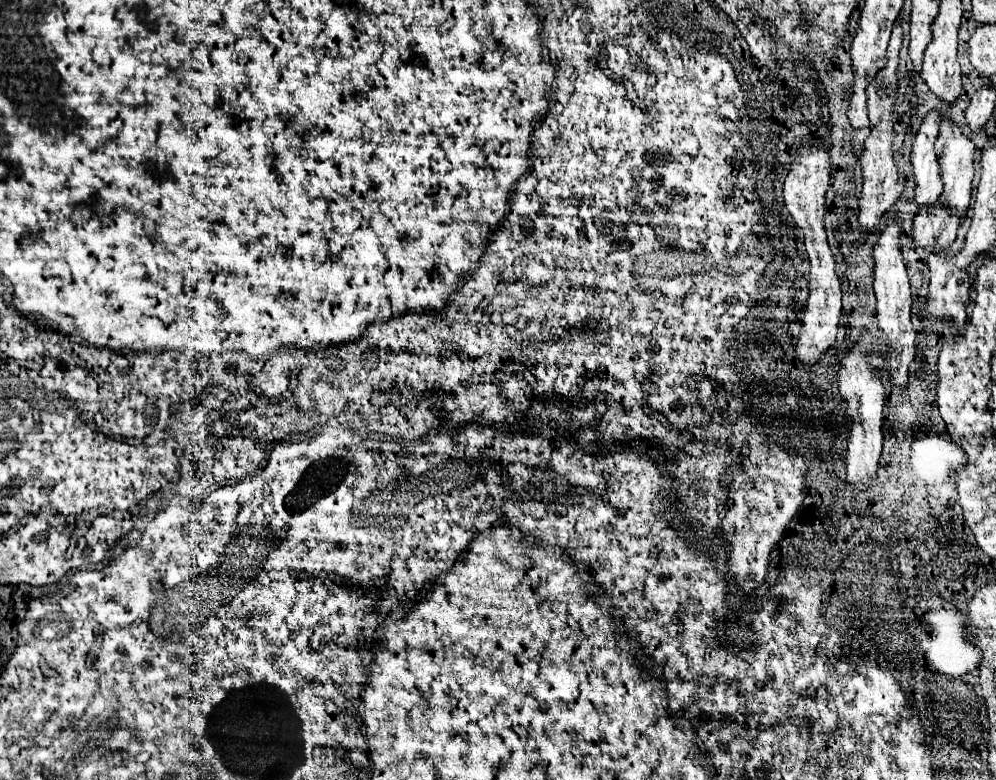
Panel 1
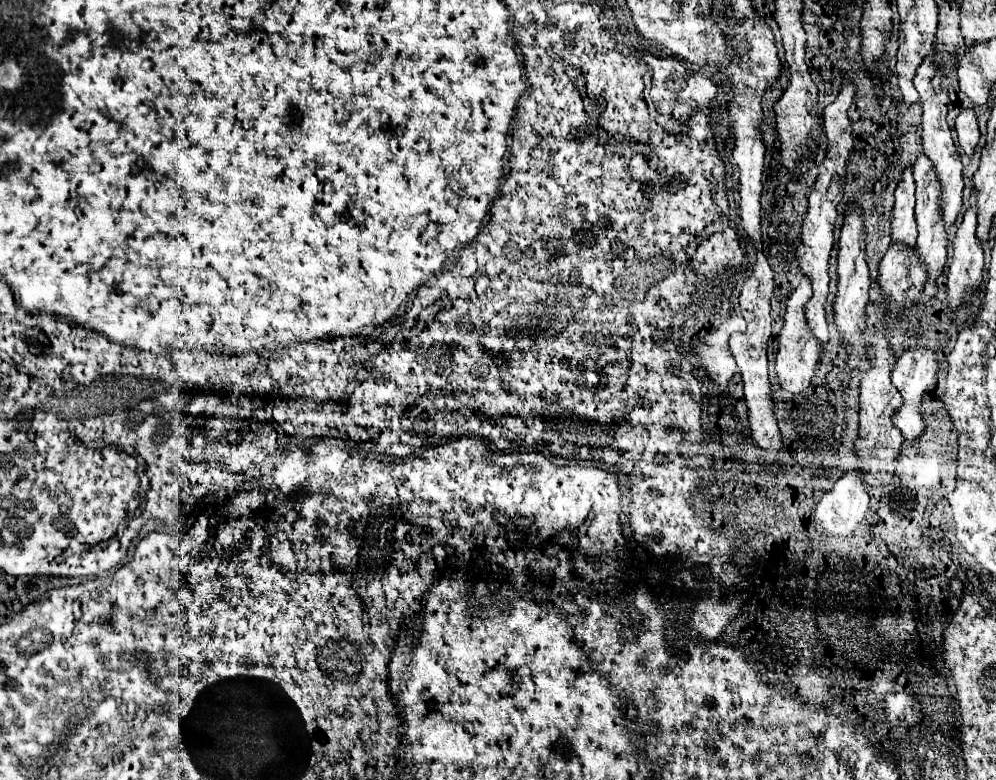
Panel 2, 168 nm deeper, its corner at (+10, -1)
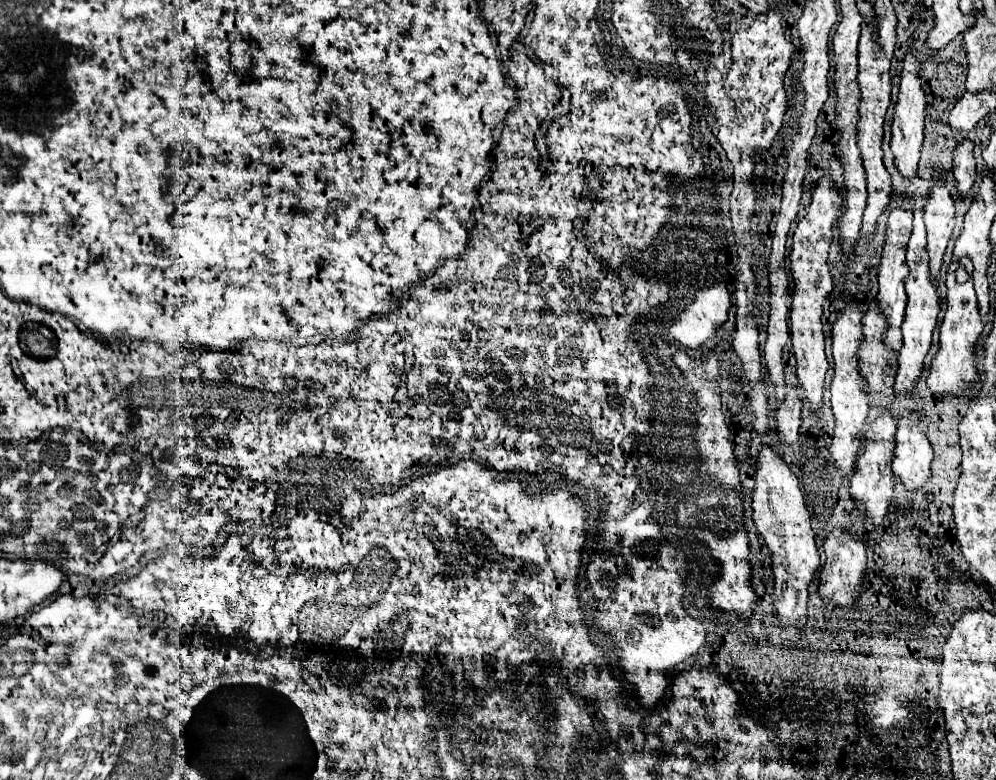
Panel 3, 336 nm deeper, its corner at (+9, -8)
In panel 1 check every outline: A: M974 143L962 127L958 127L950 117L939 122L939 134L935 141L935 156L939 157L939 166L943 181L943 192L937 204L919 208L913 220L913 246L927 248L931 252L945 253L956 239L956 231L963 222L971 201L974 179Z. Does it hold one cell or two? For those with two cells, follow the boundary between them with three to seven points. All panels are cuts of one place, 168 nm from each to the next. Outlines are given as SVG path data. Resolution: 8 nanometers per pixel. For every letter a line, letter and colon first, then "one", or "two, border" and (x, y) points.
A: two, border (940, 199), (940, 202), (949, 210), (963, 217)

